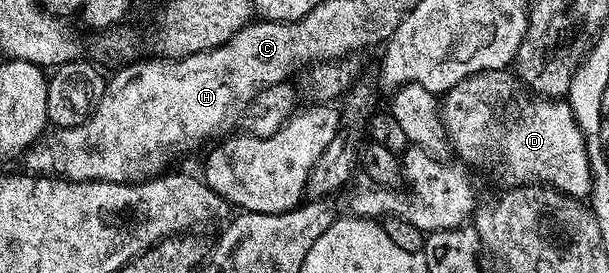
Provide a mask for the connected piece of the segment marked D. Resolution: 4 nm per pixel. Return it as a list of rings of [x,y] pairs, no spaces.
[[[508,70],[473,74],[448,90],[440,111],[455,155],[471,169],[490,172],[504,188],[548,178],[574,194],[589,197],[593,193],[593,169],[569,101],[531,98],[523,90],[523,83]]]

